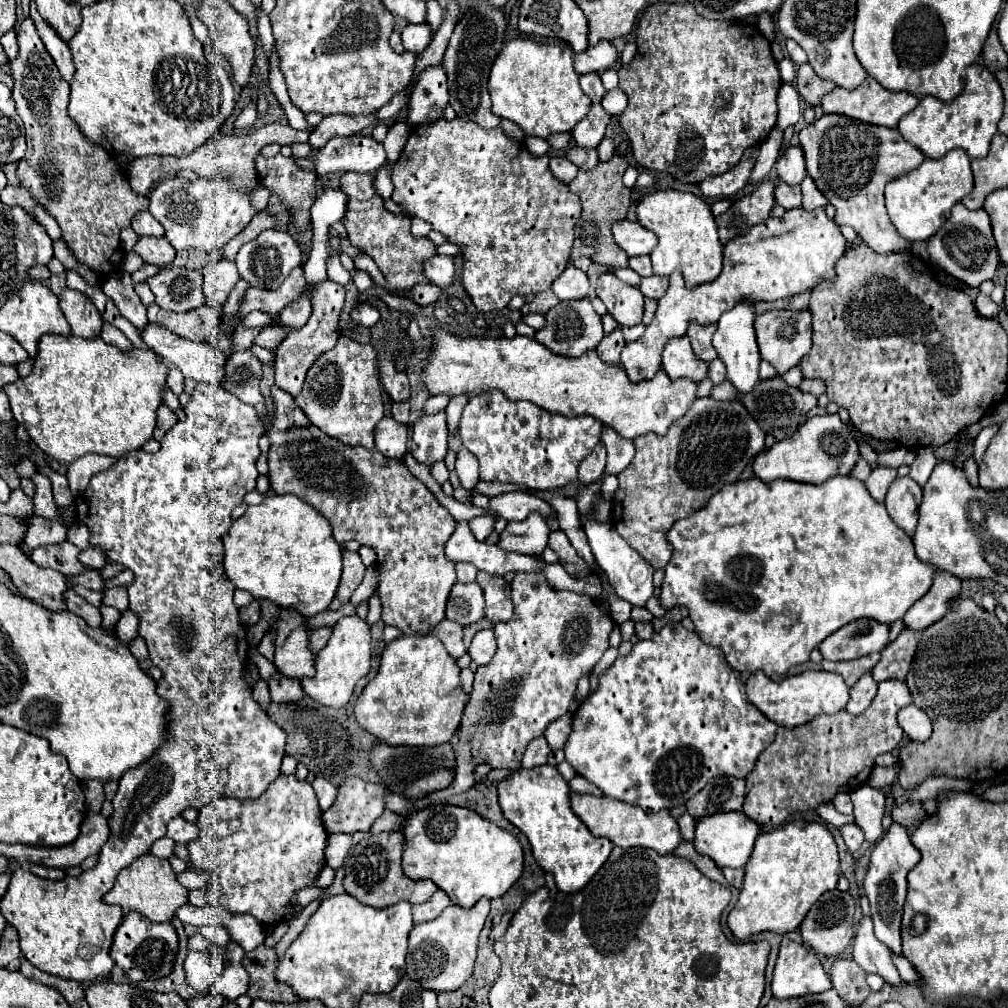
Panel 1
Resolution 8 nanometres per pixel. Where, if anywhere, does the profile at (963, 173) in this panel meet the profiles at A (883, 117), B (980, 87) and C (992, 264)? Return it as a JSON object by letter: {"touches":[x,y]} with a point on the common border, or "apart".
{"A":"apart","B":{"touches":[951,150]},"C":{"touches":[944,221]}}

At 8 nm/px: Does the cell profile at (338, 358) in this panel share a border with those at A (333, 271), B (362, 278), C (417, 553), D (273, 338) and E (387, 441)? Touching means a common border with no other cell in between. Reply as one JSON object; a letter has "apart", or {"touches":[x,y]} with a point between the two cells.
{"A":"apart","B":"apart","C":{"touches":[325,432]},"D":"apart","E":{"touches":[374,429]}}

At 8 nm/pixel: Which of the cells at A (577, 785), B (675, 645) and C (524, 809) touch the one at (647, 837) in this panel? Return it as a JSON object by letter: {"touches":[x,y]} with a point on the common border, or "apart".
{"A":{"touches":[586,793]},"B":{"touches":[635,804]},"C":{"touches":[585,824]}}

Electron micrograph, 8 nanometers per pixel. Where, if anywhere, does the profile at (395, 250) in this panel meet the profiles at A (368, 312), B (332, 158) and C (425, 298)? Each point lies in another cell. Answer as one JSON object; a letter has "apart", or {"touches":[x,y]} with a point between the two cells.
{"A":"apart","B":{"touches":[359,172]},"C":{"touches":[416,284]}}

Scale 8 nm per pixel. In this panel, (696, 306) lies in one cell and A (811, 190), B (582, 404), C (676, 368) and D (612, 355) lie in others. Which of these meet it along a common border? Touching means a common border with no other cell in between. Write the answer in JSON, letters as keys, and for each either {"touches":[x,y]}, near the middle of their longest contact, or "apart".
{"A":{"touches":[812,210]},"B":{"touches":[641,380]},"C":{"touches":[666,345]},"D":{"touches":[620,354]}}

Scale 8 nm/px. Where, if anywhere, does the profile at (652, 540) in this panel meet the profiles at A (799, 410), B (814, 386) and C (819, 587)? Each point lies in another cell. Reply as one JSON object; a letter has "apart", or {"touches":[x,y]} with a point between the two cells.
{"A":{"touches":[746,410]},"B":"apart","C":{"touches":[689,516]}}

